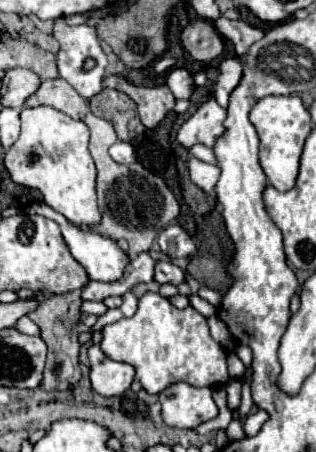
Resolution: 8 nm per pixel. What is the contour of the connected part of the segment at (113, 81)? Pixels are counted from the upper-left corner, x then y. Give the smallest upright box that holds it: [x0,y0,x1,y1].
[104,75,174,129]

